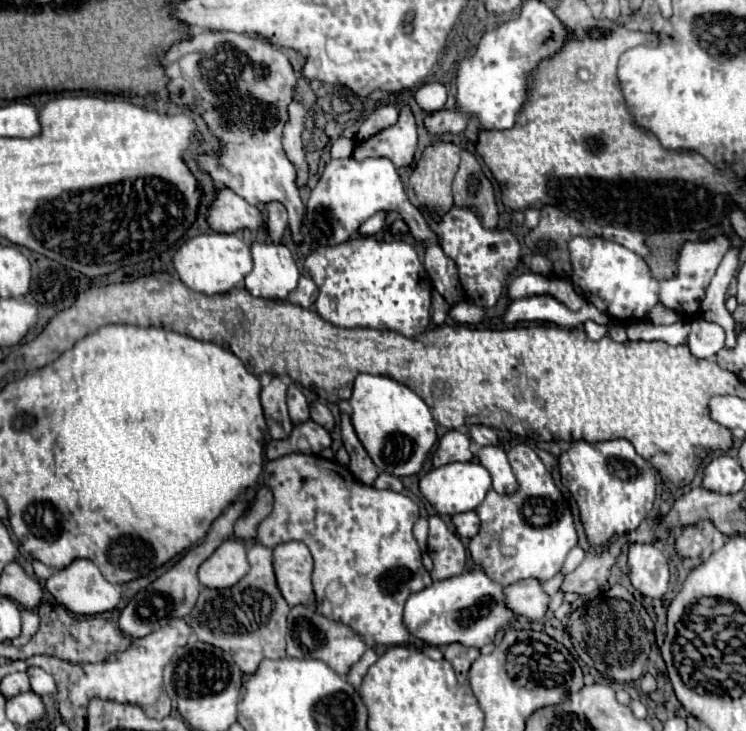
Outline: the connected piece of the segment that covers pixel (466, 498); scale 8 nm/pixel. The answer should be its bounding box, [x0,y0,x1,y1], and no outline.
[420,461,492,515]

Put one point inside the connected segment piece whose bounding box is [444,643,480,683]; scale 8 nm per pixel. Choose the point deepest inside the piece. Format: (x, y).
(461, 657)

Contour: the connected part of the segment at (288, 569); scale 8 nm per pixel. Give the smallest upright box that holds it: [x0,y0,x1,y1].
[274,541,312,607]

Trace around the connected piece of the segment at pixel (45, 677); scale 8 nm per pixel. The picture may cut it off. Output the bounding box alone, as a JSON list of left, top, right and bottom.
[26,667,56,695]

